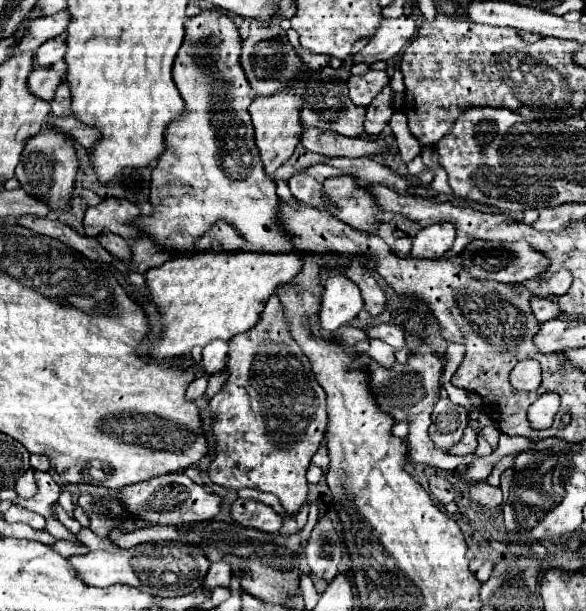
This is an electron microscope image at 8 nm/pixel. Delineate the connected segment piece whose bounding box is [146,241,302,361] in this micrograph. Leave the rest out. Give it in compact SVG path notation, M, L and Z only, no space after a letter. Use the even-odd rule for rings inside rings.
M218 241L210 251L170 259L146 273L146 285L152 289L152 301L160 307L164 335L154 351L154 359L184 355L192 347L206 347L214 339L230 341L234 335L250 331L266 301L278 285L290 283L302 271L298 253L252 253L242 249L224 249Z

